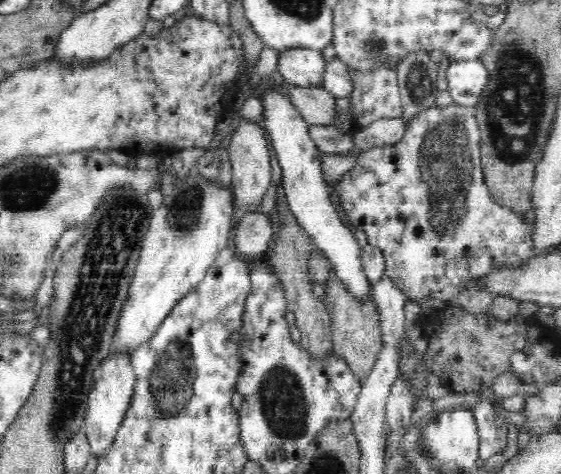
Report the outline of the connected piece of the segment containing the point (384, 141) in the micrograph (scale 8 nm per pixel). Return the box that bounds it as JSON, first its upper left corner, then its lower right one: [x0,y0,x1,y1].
[353,118,406,151]

